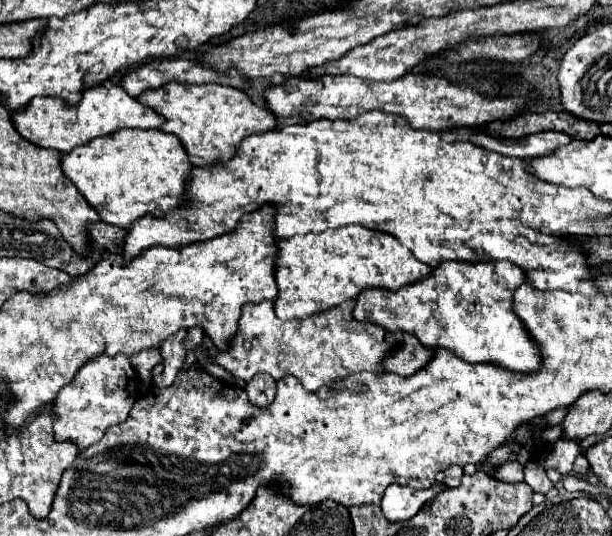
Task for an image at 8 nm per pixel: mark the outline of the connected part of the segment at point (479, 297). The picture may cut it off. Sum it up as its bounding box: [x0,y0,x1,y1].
[354,260,540,372]

